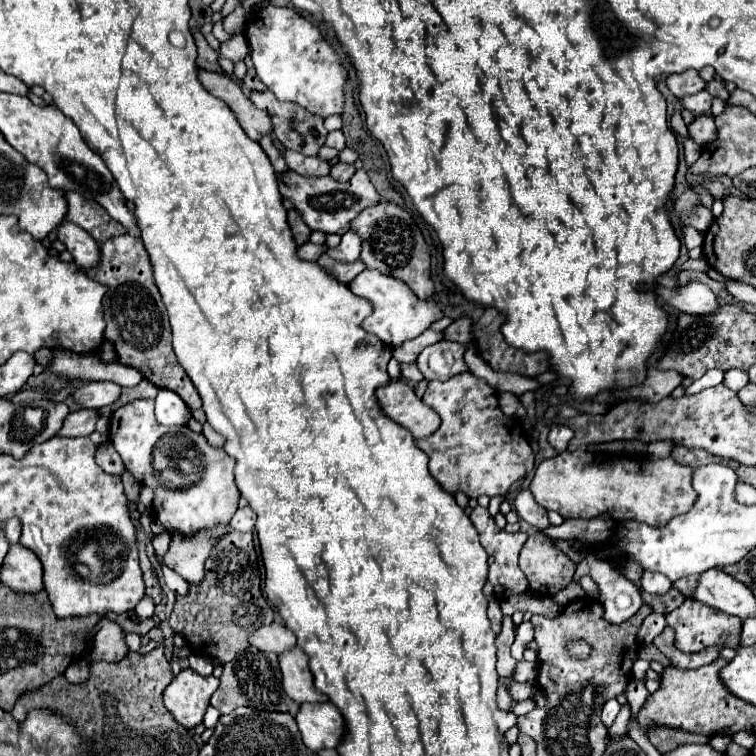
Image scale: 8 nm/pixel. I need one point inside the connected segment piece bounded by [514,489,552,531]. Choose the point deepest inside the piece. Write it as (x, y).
(528, 509)

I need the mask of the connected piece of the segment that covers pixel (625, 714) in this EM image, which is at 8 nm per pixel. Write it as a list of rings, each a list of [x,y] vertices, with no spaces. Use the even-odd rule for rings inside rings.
[[[622,707],[622,711],[618,713],[614,727],[616,727],[616,737],[624,737],[628,731],[628,719],[630,719],[630,707]]]

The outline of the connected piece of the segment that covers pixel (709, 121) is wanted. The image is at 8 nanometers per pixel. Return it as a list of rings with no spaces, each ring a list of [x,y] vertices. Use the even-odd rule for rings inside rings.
[[[712,115],[696,117],[696,119],[688,125],[688,135],[690,135],[690,139],[694,139],[698,145],[706,145],[706,143],[714,141],[714,139],[718,137],[716,125],[714,125],[714,117],[712,117]]]

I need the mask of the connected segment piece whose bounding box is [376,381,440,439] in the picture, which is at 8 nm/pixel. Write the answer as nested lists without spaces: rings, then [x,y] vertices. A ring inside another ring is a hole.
[[[390,381],[386,387],[380,387],[376,391],[376,397],[384,413],[412,431],[416,439],[424,439],[440,427],[438,413],[424,405],[422,399],[414,395],[414,389],[408,383]]]

